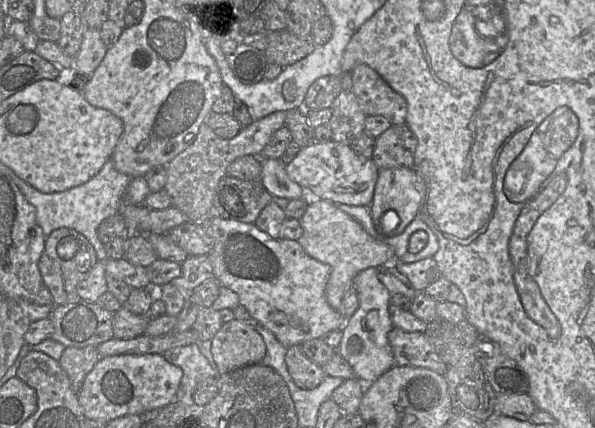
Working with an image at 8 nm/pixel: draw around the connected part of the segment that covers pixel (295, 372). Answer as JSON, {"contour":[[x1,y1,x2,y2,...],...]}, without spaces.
{"contour":[[300,346,287,348,285,363,291,379,301,389,318,387,326,376,323,368,310,361]]}

